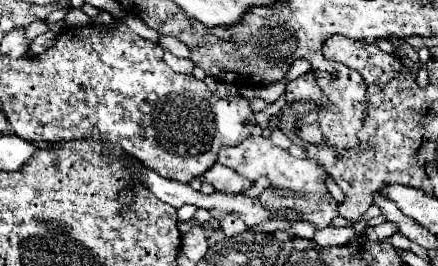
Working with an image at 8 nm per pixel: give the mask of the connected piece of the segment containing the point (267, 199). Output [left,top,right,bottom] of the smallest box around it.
[217,136,339,230]

